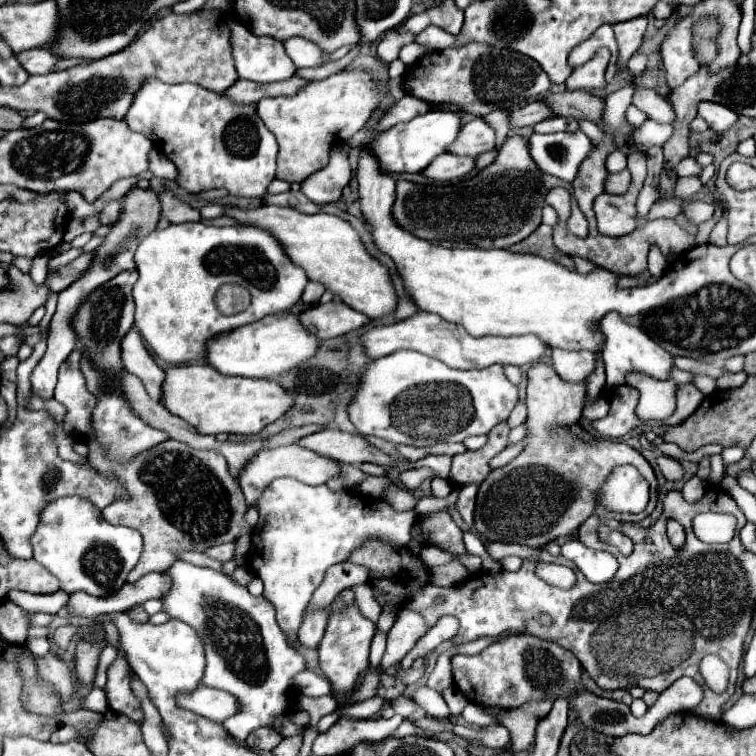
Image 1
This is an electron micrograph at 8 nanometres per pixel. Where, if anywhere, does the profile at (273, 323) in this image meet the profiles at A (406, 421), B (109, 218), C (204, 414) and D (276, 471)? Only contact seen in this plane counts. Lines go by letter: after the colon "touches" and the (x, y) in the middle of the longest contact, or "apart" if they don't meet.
A: apart
B: apart
C: touches (238, 375)
D: apart

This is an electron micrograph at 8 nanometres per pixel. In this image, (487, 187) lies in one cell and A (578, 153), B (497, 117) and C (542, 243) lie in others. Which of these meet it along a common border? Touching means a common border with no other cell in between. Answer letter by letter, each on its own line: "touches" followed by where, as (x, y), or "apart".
A: touches (544, 171)
B: touches (503, 143)
C: touches (526, 237)

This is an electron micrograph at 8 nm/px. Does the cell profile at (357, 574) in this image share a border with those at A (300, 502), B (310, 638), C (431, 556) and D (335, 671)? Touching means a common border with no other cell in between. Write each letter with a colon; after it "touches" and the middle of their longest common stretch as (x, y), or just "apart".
A: touches (321, 581)
B: touches (316, 608)
C: apart
D: touches (341, 590)

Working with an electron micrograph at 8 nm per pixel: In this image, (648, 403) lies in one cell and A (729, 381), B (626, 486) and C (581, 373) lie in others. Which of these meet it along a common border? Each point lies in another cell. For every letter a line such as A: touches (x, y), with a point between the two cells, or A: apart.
A: apart
B: apart
C: apart

